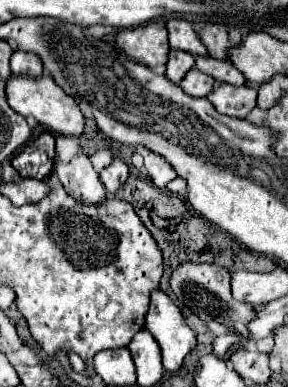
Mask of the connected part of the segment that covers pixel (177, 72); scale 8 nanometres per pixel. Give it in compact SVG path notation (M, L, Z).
M171 49L169 51L169 61L167 61L167 77L173 83L179 83L183 79L183 75L195 65L195 57L187 51L179 51L179 49Z

